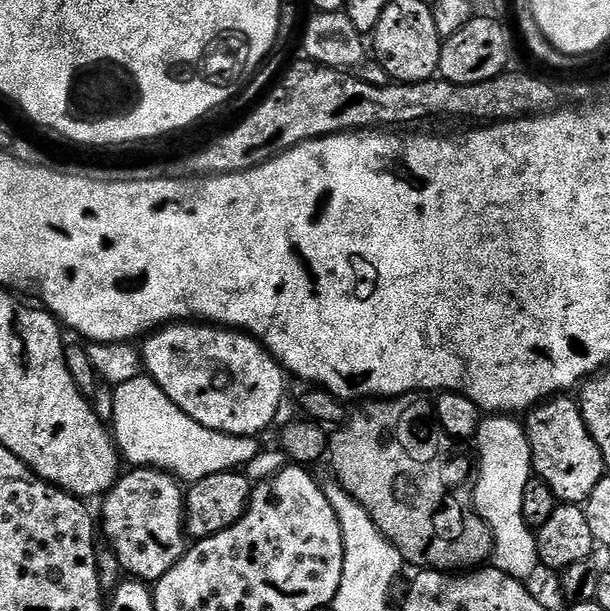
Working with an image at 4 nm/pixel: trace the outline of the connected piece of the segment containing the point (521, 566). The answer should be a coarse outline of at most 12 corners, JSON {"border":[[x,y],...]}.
{"border":[[492,414],[474,444],[474,507],[492,530],[494,567],[538,569],[522,494],[534,473],[519,419]]}

